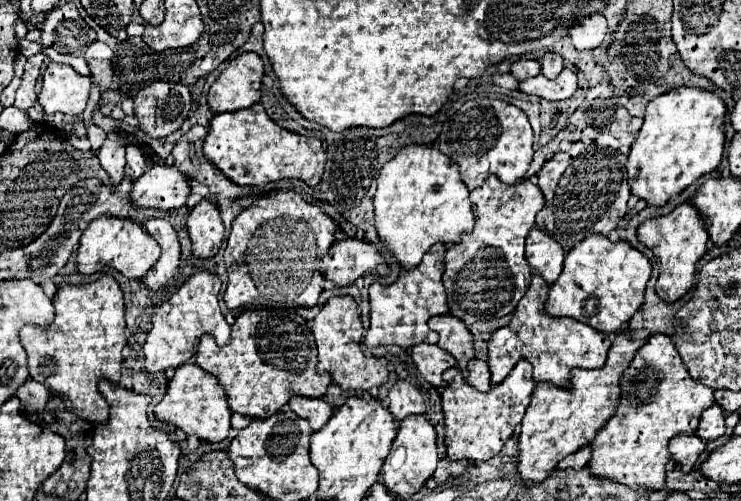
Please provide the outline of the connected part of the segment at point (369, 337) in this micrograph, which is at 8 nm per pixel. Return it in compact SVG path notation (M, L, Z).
M434 244L426 254L420 266L404 272L392 286L380 286L372 284L368 288L370 296L370 328L366 332L364 344L368 348L374 346L390 346L396 344L404 350L416 346L416 344L436 344L438 334L428 328L428 320L432 316L442 316L448 314L448 304L446 304L446 292L442 284L442 274L444 274L444 244Z

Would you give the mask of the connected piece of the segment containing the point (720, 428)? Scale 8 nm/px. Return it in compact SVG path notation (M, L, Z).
M710 406L708 410L702 412L696 436L702 438L704 442L710 442L720 438L722 434L724 434L724 412L720 410L720 406Z

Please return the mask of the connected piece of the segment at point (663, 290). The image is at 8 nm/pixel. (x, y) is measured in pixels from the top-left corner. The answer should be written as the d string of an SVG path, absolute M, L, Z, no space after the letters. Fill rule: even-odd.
M680 204L674 212L662 218L646 220L638 228L638 240L654 252L660 264L660 276L656 282L656 292L664 302L676 302L694 284L694 272L696 272L696 262L706 254L706 242L708 242L708 232L704 228L704 222L700 214L694 210L692 204Z

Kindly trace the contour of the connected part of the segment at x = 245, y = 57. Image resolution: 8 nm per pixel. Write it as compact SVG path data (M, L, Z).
M244 52L230 60L208 92L208 106L214 114L248 108L260 100L264 66L258 54Z

